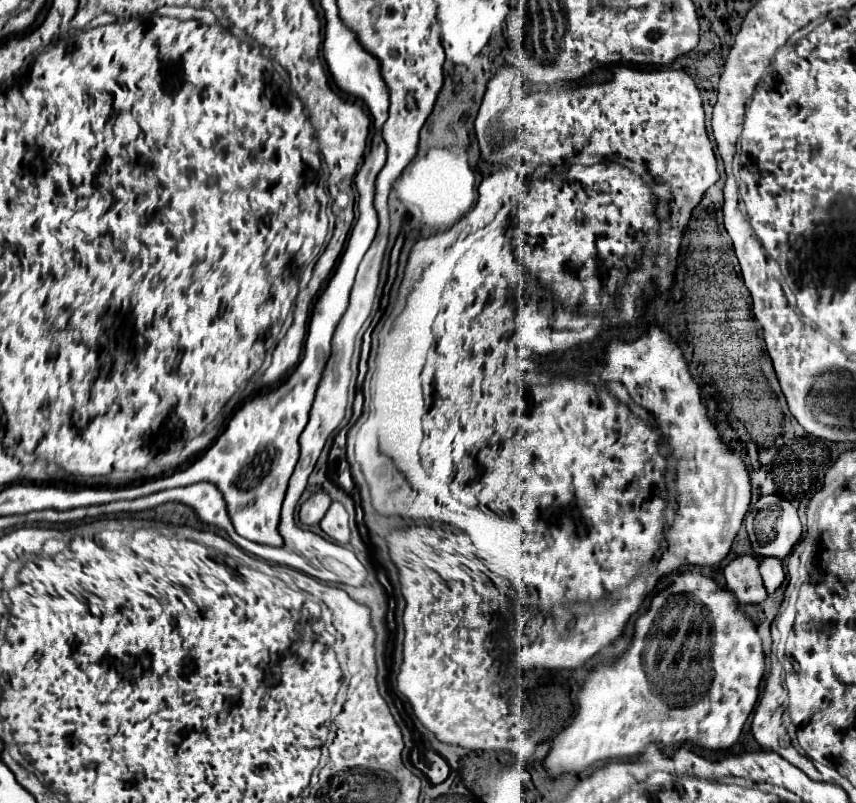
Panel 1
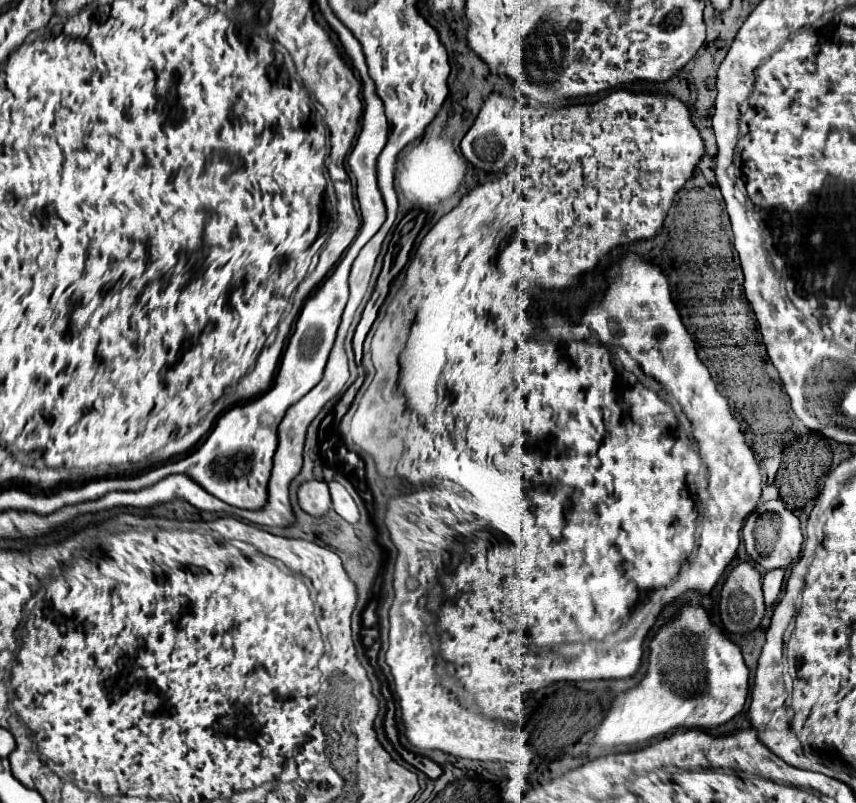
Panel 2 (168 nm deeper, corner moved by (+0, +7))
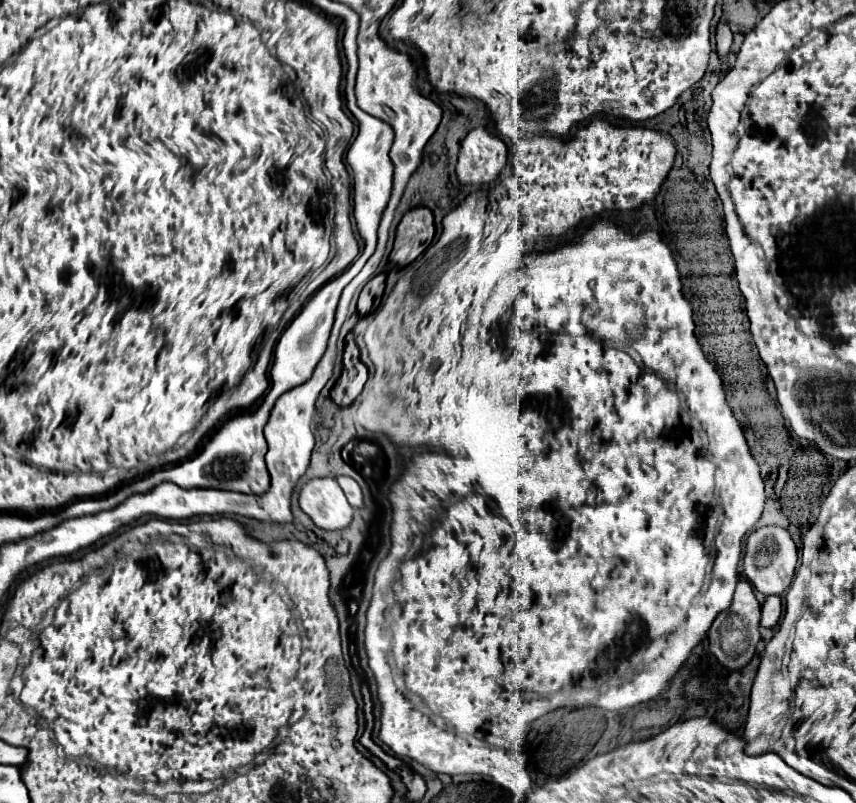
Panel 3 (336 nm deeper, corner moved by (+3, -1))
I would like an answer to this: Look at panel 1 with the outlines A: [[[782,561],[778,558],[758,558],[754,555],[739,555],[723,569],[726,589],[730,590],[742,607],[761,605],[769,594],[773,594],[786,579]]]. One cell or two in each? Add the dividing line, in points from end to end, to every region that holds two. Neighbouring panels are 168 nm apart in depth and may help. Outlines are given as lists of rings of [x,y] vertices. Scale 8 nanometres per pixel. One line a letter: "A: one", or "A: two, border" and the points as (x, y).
A: two, border (760, 558), (759, 572), (762, 585), (767, 594)

